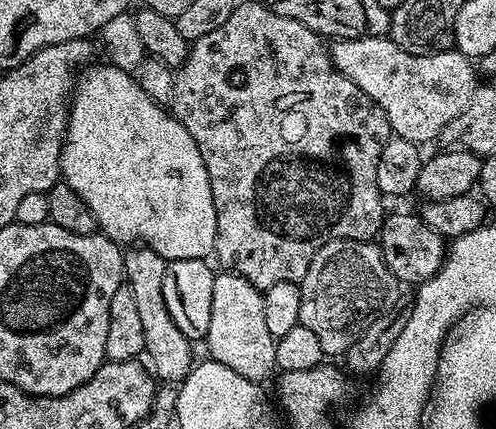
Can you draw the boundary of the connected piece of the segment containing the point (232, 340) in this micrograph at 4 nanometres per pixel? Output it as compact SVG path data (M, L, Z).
M222 270L214 277L212 288L212 322L208 322L208 334L204 341L209 359L244 374L244 378L255 382L275 371L276 338L268 331L264 319L264 298L262 292L252 286L243 276L235 272Z

